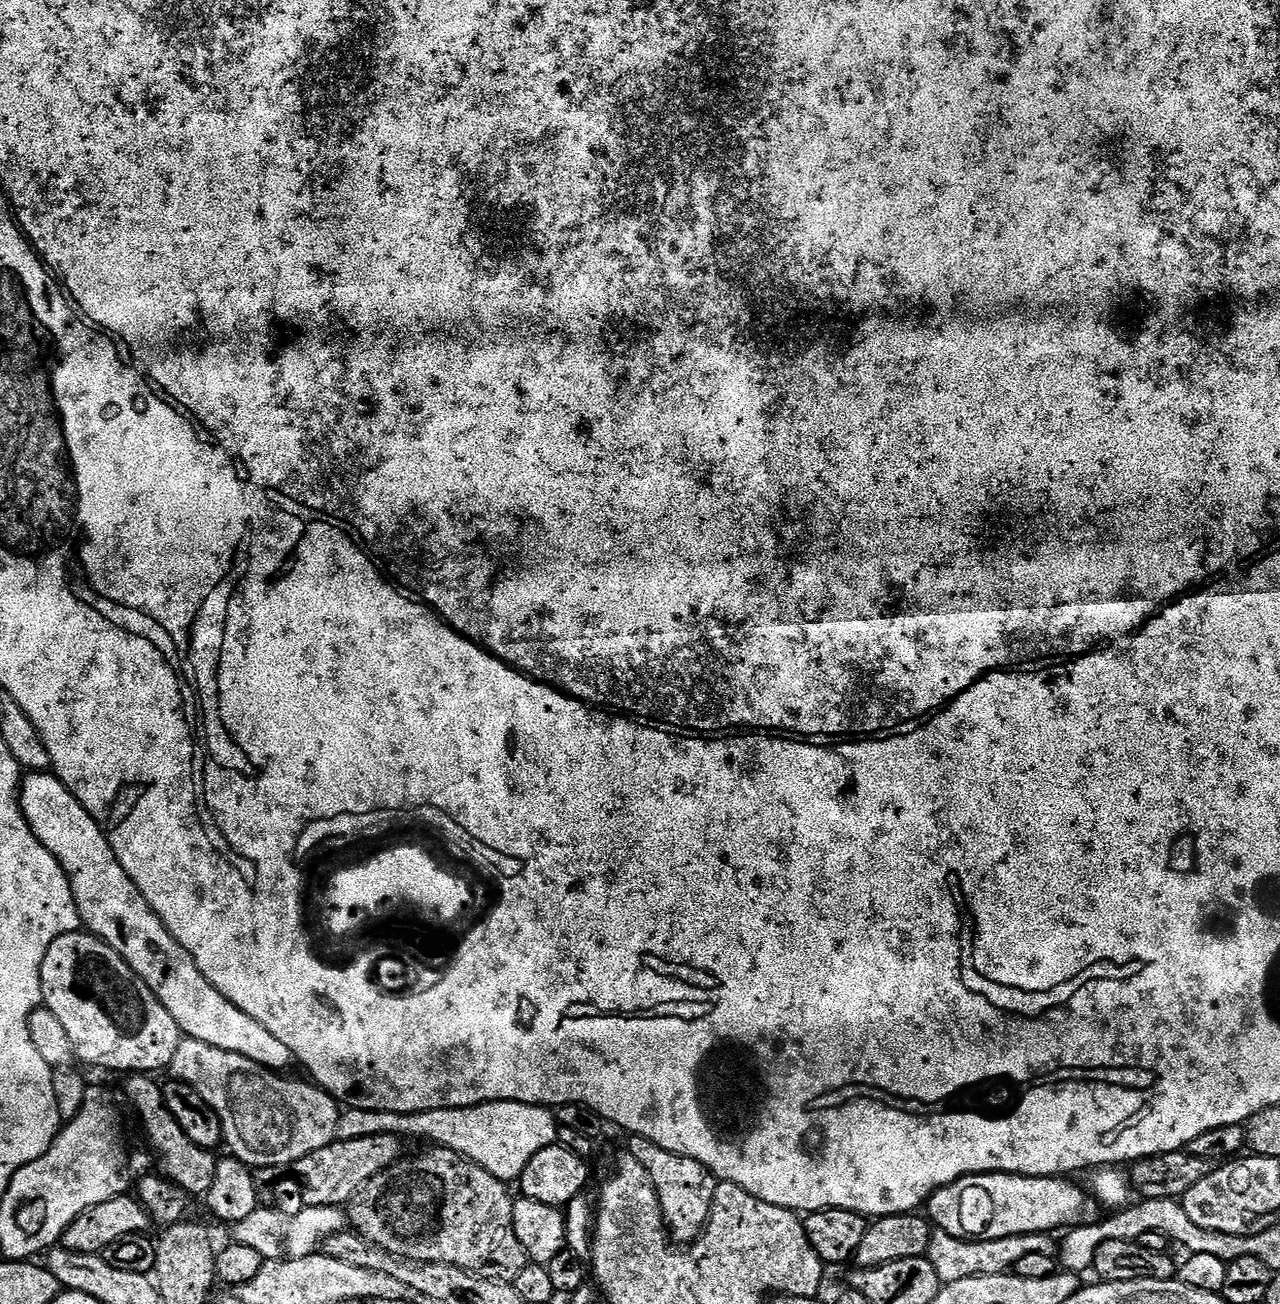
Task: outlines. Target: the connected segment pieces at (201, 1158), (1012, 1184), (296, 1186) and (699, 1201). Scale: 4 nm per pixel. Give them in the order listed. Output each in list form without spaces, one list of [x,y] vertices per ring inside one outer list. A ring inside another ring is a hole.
[[[132,1074],[125,1080],[128,1081],[124,1084],[124,1096],[128,1099],[129,1106],[136,1111],[136,1116],[140,1119],[140,1124],[144,1127],[144,1132],[148,1135],[153,1150],[164,1159],[163,1175],[173,1180],[182,1190],[186,1190],[189,1197],[207,1197],[210,1185],[214,1183],[217,1153],[198,1146],[190,1142],[190,1138],[186,1138],[186,1130],[178,1126],[174,1114],[170,1114],[166,1106],[163,1087],[159,1083],[156,1085],[151,1075]]]
[[[990,1172],[987,1174],[977,1174],[974,1176],[964,1176],[961,1180],[955,1180],[953,1184],[948,1184],[944,1188],[937,1188],[933,1192],[931,1198],[928,1199],[926,1205],[926,1215],[933,1225],[937,1229],[945,1231],[946,1234],[953,1235],[954,1238],[966,1240],[966,1241],[979,1241],[979,1240],[994,1240],[1002,1238],[1010,1238],[1016,1235],[1030,1235],[1032,1233],[1046,1232],[1055,1233],[1056,1228],[1059,1230],[1067,1230],[1073,1226],[1079,1226],[1085,1223],[1086,1217],[1084,1216],[1088,1212],[1088,1200],[1090,1196],[1087,1191],[1084,1192],[1076,1184],[1071,1184],[1071,1179],[1061,1178],[1058,1176],[1017,1176],[1010,1172]]]
[[[363,1136],[357,1140],[337,1138],[322,1150],[306,1154],[306,1158],[298,1162],[273,1168],[257,1168],[254,1175],[261,1189],[272,1187],[274,1191],[280,1192],[288,1188],[289,1198],[301,1200],[299,1203],[305,1208],[338,1208],[351,1202],[370,1178],[382,1174],[401,1159],[400,1144],[402,1140],[398,1136]]]
[[[632,1136],[629,1141],[627,1151],[634,1158],[638,1158],[642,1166],[646,1166],[646,1174],[650,1174],[650,1182],[654,1182],[654,1190],[662,1206],[664,1222],[668,1226],[668,1235],[677,1245],[691,1244],[699,1238],[708,1224],[718,1183],[716,1177],[709,1168],[702,1166],[702,1162],[689,1156],[674,1154],[670,1150],[662,1150],[662,1146],[646,1138]]]

